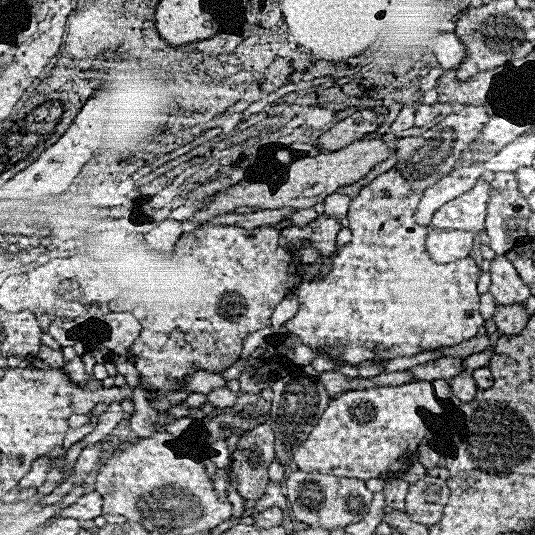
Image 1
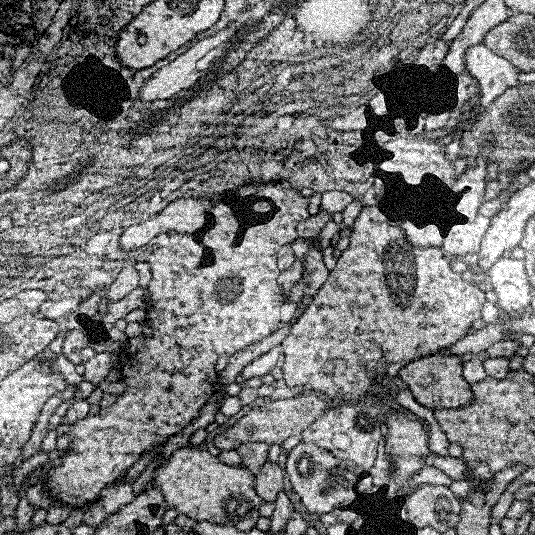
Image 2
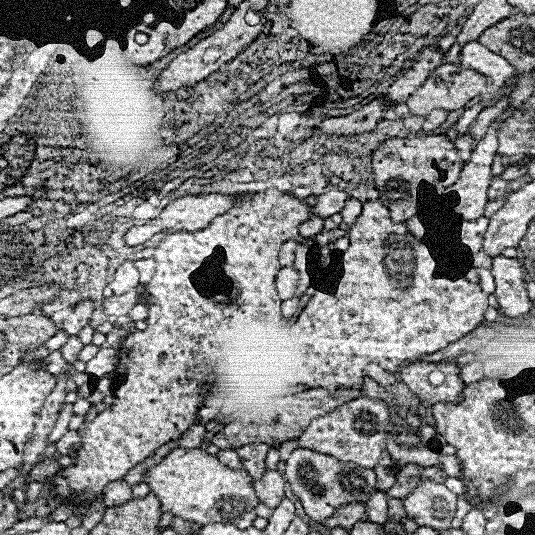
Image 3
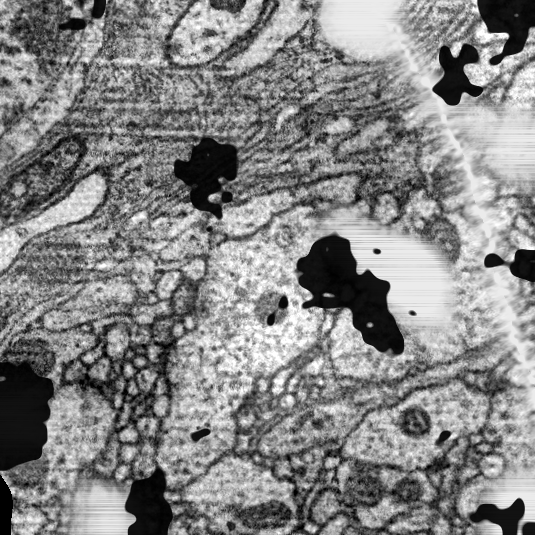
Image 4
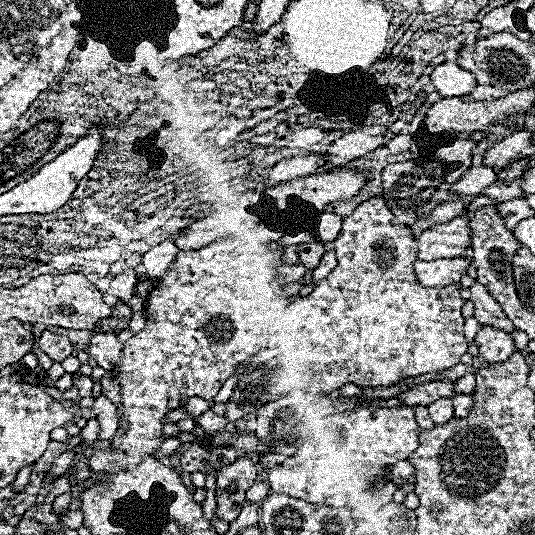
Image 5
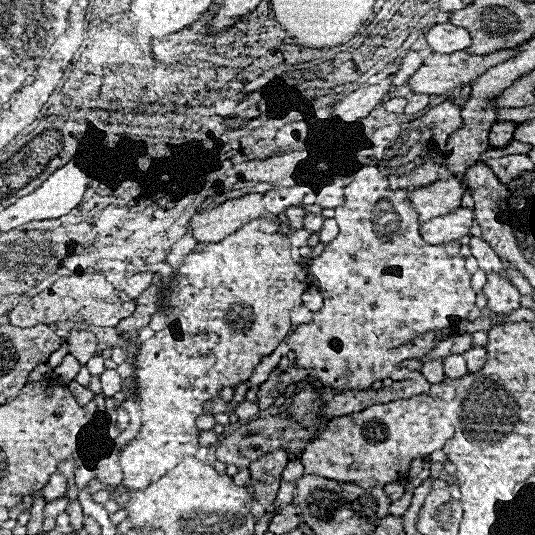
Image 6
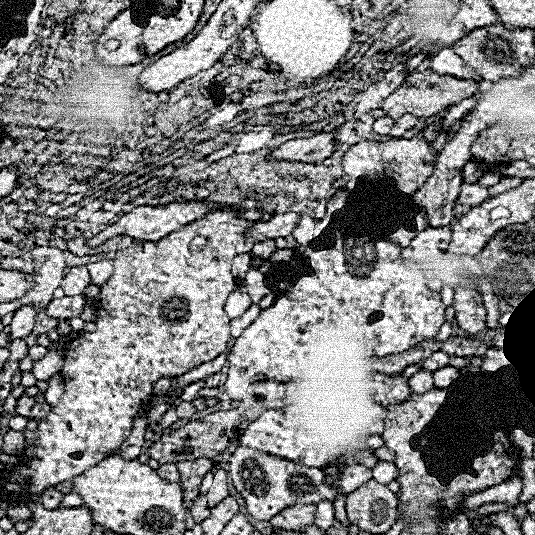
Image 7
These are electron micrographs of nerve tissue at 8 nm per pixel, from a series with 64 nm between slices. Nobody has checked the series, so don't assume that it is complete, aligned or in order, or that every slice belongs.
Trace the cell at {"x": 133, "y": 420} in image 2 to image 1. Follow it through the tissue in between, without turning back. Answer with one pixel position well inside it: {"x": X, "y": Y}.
{"x": 222, "y": 283}

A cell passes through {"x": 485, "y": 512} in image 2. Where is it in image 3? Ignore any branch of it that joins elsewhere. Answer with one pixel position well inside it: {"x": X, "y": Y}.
{"x": 474, "y": 525}

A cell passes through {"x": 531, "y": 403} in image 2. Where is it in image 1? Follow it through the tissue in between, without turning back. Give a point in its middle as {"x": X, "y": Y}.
{"x": 516, "y": 455}

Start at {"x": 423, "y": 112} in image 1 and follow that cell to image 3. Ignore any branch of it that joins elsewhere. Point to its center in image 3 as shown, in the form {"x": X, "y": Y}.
{"x": 434, "y": 120}

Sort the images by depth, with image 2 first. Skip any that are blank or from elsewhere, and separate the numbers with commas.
2, 3, 7, 4, 6, 5, 1

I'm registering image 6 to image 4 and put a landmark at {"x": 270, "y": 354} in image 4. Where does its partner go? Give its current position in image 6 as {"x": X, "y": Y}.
{"x": 235, "y": 360}

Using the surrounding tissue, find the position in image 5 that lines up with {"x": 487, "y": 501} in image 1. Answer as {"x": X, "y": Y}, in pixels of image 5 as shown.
{"x": 455, "y": 530}

